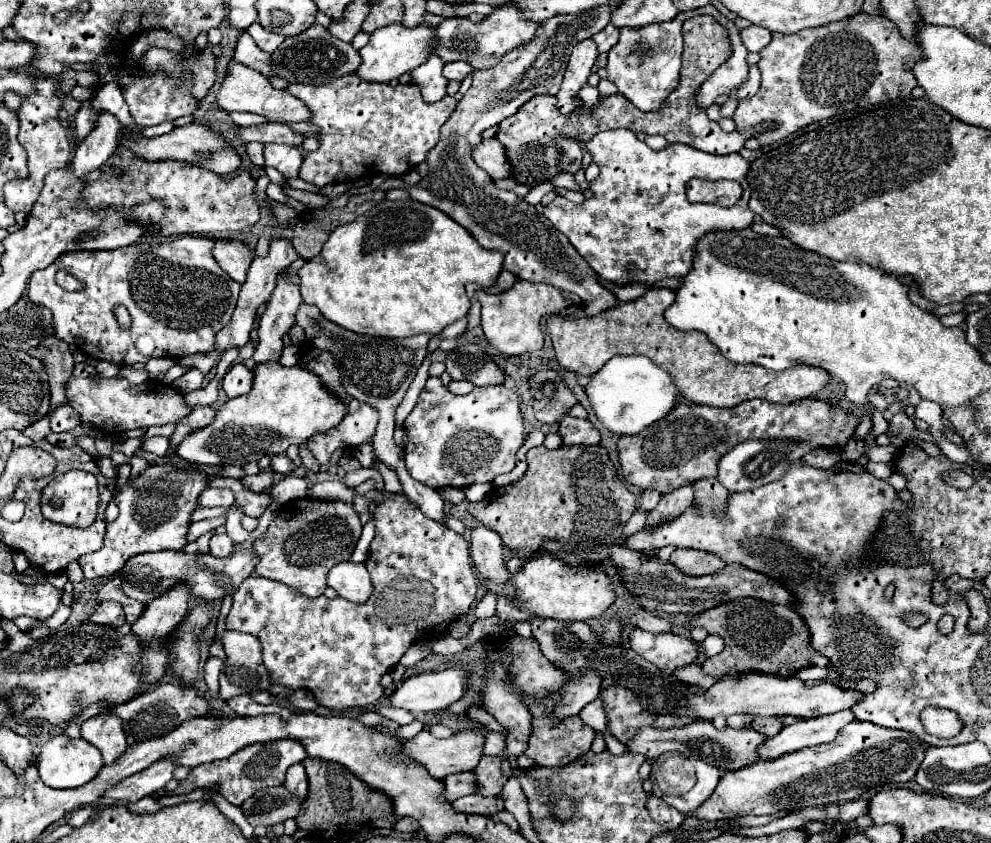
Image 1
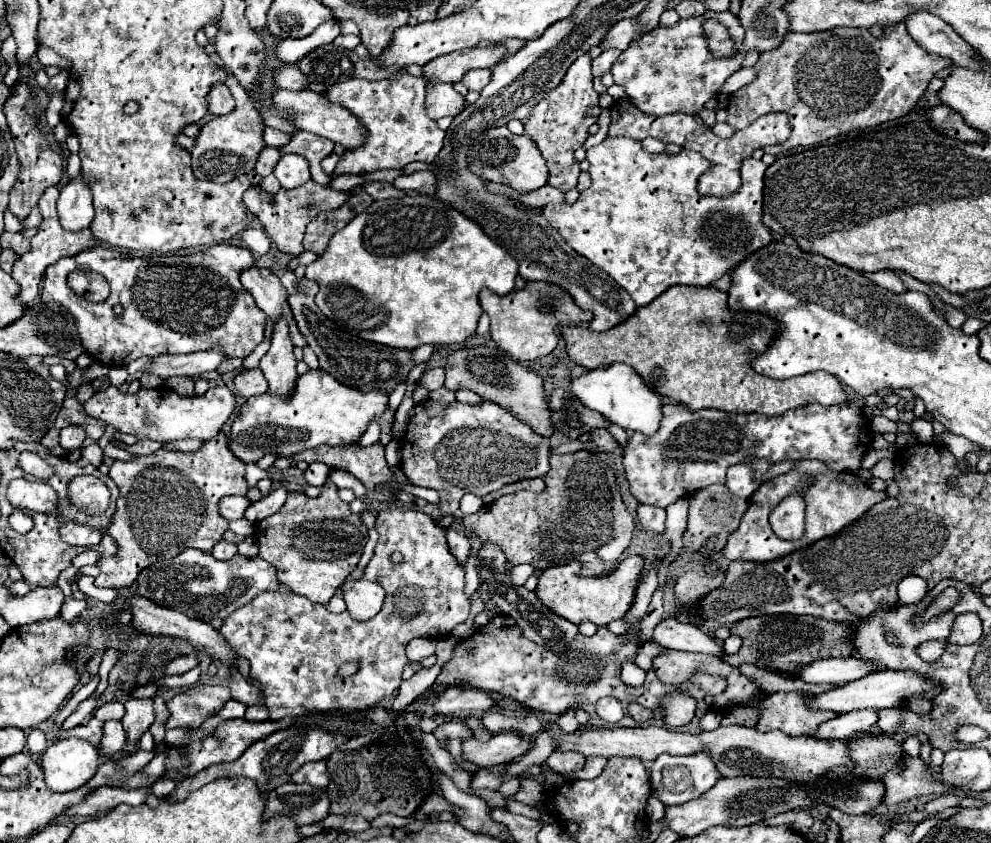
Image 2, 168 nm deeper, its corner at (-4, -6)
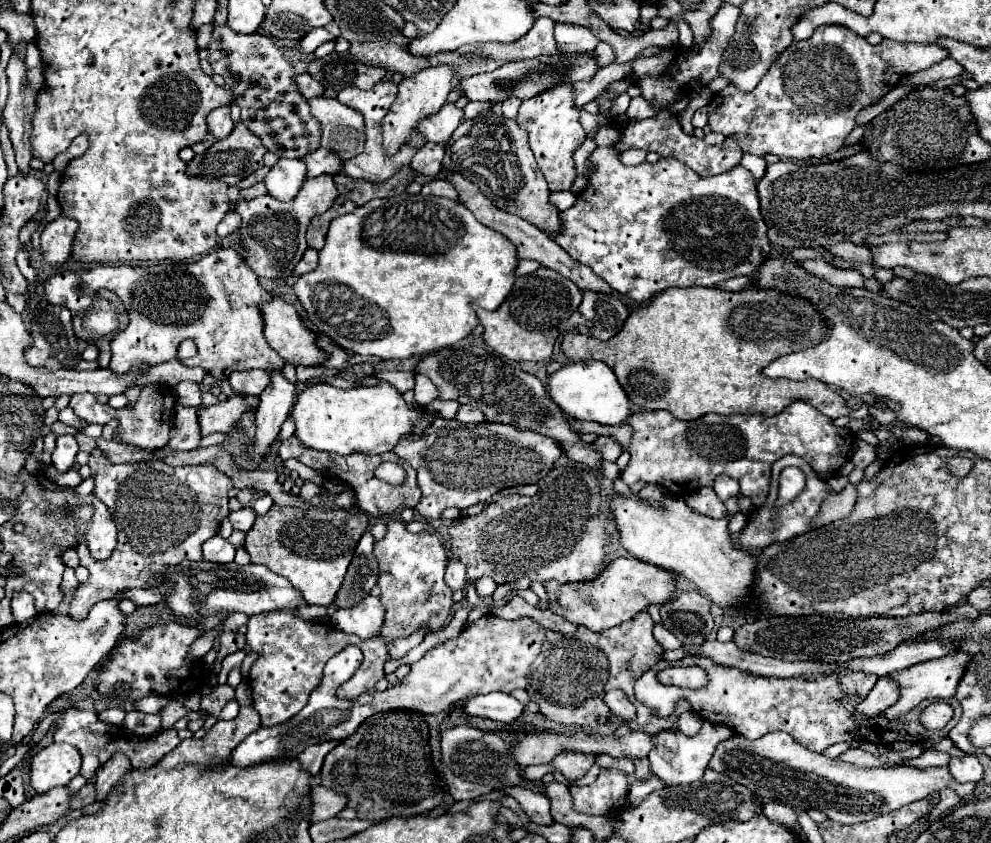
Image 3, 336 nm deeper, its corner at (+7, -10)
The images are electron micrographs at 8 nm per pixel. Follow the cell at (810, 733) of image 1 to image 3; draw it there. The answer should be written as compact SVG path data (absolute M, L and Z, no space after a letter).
M878 678L876 686L870 690L868 698L864 698L856 706L854 718L856 720L864 720L864 718L878 716L882 710L892 706L896 700L898 700L898 686L892 680L888 680L888 678Z

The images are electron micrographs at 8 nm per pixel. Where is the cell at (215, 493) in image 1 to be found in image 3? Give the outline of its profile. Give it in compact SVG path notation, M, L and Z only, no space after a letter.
M240 508L236 512L230 512L228 514L228 520L232 522L234 530L242 530L242 532L248 532L256 520L256 514L252 508Z

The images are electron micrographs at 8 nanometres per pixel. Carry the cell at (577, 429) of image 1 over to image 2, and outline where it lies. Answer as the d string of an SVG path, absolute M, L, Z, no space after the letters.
M593 430L593 432L589 432L591 434L591 440L603 450L603 452L613 452L619 444L617 444L617 440L607 432L607 430Z

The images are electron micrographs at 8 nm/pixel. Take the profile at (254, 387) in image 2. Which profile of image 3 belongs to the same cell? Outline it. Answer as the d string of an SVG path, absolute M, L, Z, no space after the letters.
M242 370L230 374L228 382L236 396L260 396L270 382L270 374L266 370Z

